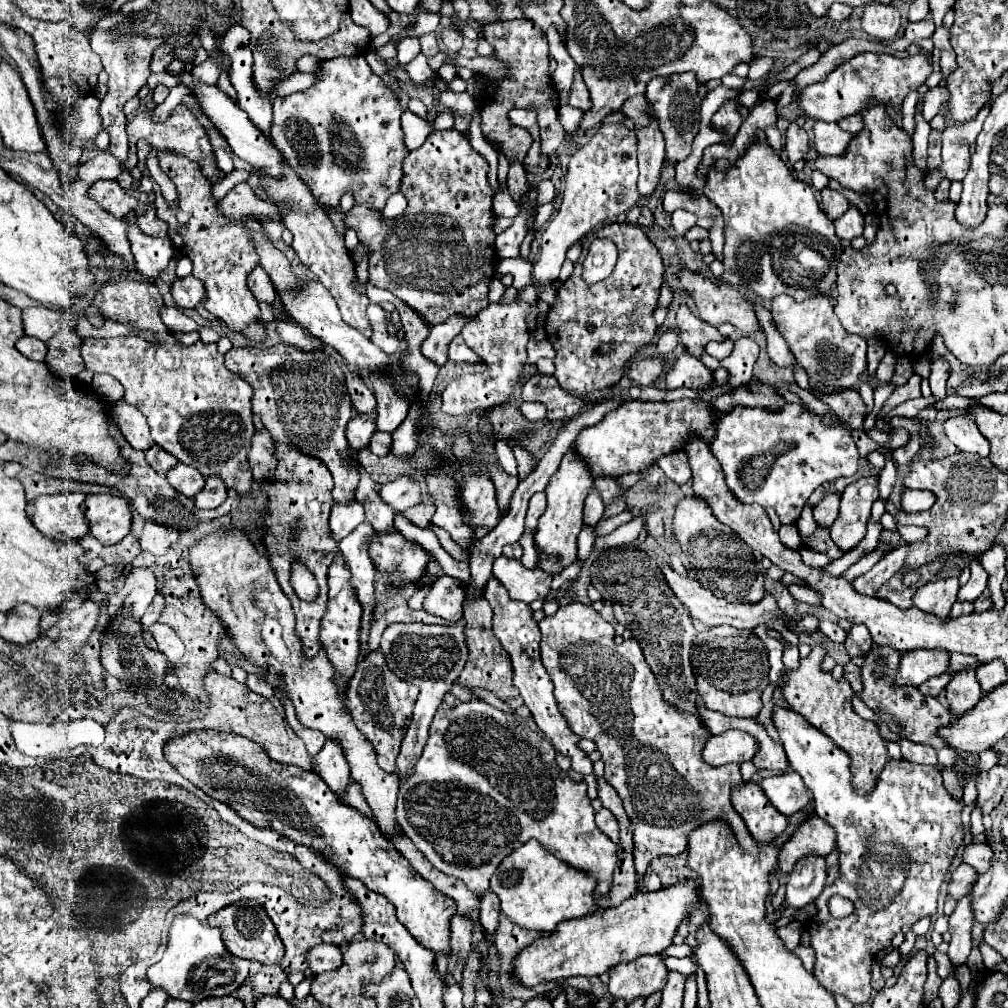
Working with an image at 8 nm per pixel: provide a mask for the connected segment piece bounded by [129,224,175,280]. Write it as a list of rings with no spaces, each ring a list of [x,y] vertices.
[[[129,224],[129,242],[131,242],[131,252],[135,256],[139,274],[153,280],[159,278],[159,274],[167,268],[169,260],[175,254],[173,242],[151,238],[143,234],[137,224]]]

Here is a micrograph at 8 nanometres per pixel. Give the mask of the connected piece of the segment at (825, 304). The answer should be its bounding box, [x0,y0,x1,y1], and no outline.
[771,294,867,392]

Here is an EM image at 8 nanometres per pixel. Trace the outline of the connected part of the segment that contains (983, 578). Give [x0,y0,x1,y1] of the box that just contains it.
[957,562,989,602]

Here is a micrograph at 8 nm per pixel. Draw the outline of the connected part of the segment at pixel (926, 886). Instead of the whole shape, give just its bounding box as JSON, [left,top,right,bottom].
[771,704,965,1004]

